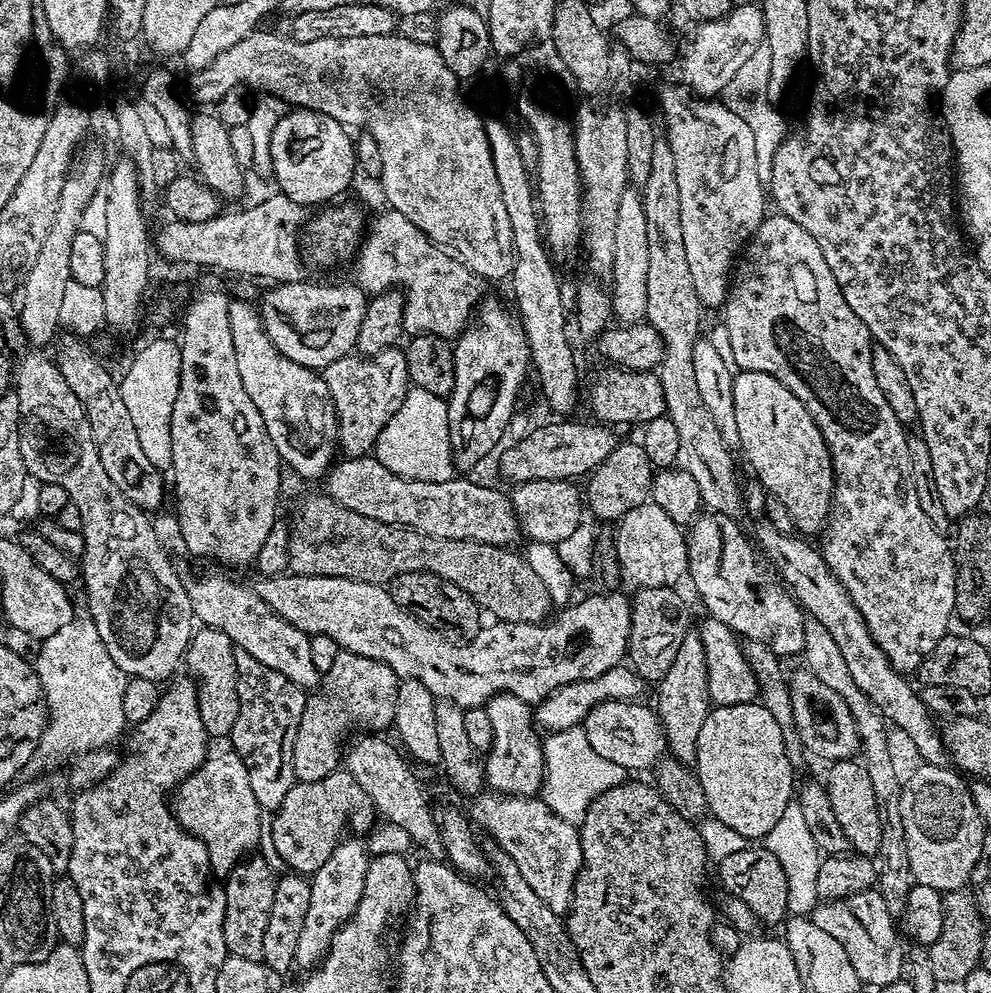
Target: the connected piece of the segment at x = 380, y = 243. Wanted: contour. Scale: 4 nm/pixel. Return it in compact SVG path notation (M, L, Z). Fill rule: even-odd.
M384 210L373 224L371 221L354 256L355 262L354 280L365 292L383 292L386 286L403 286L406 289L403 325L408 334L428 333L445 338L459 336L485 295L485 281L463 260L441 247L414 226L414 222L391 210Z

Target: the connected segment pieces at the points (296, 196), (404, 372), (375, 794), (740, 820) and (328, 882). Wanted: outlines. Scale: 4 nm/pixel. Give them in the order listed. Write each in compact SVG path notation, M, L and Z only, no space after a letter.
M309 108L285 111L276 123L276 128L272 131L270 138L271 173L274 177L276 176L276 184L280 187L277 189L283 195L305 206L311 206L311 204L320 206L325 202L332 202L343 197L340 195L351 186L352 179L358 176L356 145L353 137L351 135L348 137L348 132L349 129L339 124L334 118L321 112L312 112Z
M400 346L383 348L378 354L349 354L330 362L322 370L324 384L336 403L340 419L340 448L345 457L363 456L373 451L378 434L402 406L410 387L405 349Z
M368 732L362 735L351 747L349 745L344 754L344 768L352 777L362 786L362 790L369 798L369 801L378 808L379 812L384 815L387 821L398 824L402 831L407 833L409 839L416 845L420 844L425 848L427 855L438 858L441 857L444 851L444 844L438 831L431 811L424 810L424 790L419 778L408 764L409 759L401 752L398 752L399 747L393 742L390 743L386 739L380 737L383 735Z
M760 702L716 706L702 722L694 765L711 819L725 823L749 842L763 841L794 800L792 773L782 730Z
M348 836L340 841L330 858L311 875L309 909L306 910L295 951L295 965L298 968L308 970L321 963L328 953L337 929L356 912L365 890L370 860L371 854L367 850L365 839Z

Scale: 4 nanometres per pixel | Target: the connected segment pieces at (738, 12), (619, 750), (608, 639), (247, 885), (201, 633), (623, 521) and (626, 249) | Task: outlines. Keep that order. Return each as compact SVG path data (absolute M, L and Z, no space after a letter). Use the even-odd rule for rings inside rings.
M752 2L752 4L742 4L732 11L729 9L726 13L703 22L704 24L695 30L685 54L684 51L682 54L682 60L684 56L684 74L686 76L684 80L697 95L712 98L723 93L725 86L729 84L730 79L734 78L734 74L738 72L739 67L756 50L763 47L766 40L764 12L761 11L757 3Z
M607 700L590 714L586 714L583 722L586 738L590 738L590 746L602 758L622 766L625 770L632 768L655 769L656 763L669 751L668 740L664 736L664 727L655 707L648 708L641 702L631 700Z
M280 573L277 576L271 576L267 579L266 585L259 587L259 593L264 600L271 606L275 612L287 619L294 626L298 626L300 630L308 635L329 636L334 638L334 642L338 642L338 646L345 652L353 652L354 654L362 654L366 658L374 658L389 664L396 671L396 675L409 680L418 680L426 686L426 690L432 692L433 697L444 700L453 700L460 708L478 708L487 705L490 698L494 698L503 692L514 694L518 698L522 698L522 702L533 706L541 704L547 696L552 696L554 690L558 690L562 686L566 686L575 680L589 680L590 678L598 678L602 674L606 674L606 670L617 667L628 655L628 639L630 638L630 630L632 629L632 602L626 595L620 592L600 592L597 596L588 596L585 600L580 600L573 606L572 612L576 615L576 640L572 636L568 636L568 632L564 628L559 628L556 624L548 624L549 622L510 622L502 620L499 622L485 623L478 634L467 637L464 644L452 644L453 637L445 634L439 628L433 628L430 624L424 624L417 616L406 611L402 606L398 606L398 602L394 602L391 591L385 585L371 584L370 582L362 582L361 580L351 580L350 578L342 578L341 576L310 576L300 573Z
M255 856L241 860L223 881L226 894L224 937L231 955L263 961L262 941L266 938L266 926L270 923L270 910L274 910L274 890L278 872L262 857Z
M197 627L192 633L192 640L188 644L186 653L186 668L198 681L200 690L200 713L204 729L209 737L231 737L234 730L234 722L238 722L238 710L240 699L238 698L238 686L236 685L236 645L222 630L214 628Z
M652 500L642 506L636 506L633 510L622 516L617 525L618 534L616 536L616 556L623 570L640 585L645 588L664 588L679 585L680 580L684 580L688 573L688 544L687 537L675 520L670 518L665 510L655 504Z
M629 186L624 189L622 202L618 202L618 223L614 226L614 262L610 277L610 291L612 294L612 314L620 322L640 322L646 316L646 280L650 270L650 242L646 234L646 210L641 189Z

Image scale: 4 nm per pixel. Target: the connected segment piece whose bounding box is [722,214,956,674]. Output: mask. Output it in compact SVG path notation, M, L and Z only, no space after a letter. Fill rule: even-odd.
M779 214L765 215L758 230L744 245L742 255L735 265L734 275L730 280L728 298L722 305L722 311L724 311L724 332L728 335L729 349L727 348L727 351L730 353L731 363L737 369L745 372L765 372L778 378L778 382L782 382L788 387L808 407L808 413L816 419L820 433L824 435L824 441L828 444L828 452L832 455L832 475L834 477L832 508L828 511L828 518L822 533L824 561L826 566L830 566L830 570L836 575L838 582L842 582L842 586L850 594L854 606L858 606L858 614L862 614L874 642L878 642L878 646L884 651L886 658L890 658L890 662L899 672L915 673L926 658L926 654L930 654L930 650L934 650L934 646L938 646L938 642L942 642L942 638L949 635L948 623L953 623L956 611L956 563L952 557L952 544L949 537L947 540L944 537L945 533L932 525L930 518L926 518L926 513L923 512L920 505L918 490L914 486L914 470L910 462L905 425L900 424L898 418L894 416L890 402L882 394L874 376L872 332L862 322L862 318L858 318L858 314L854 314L854 310L846 302L844 289L838 286L830 266L826 266L822 246L818 246L818 242L814 242L814 238L801 224Z

